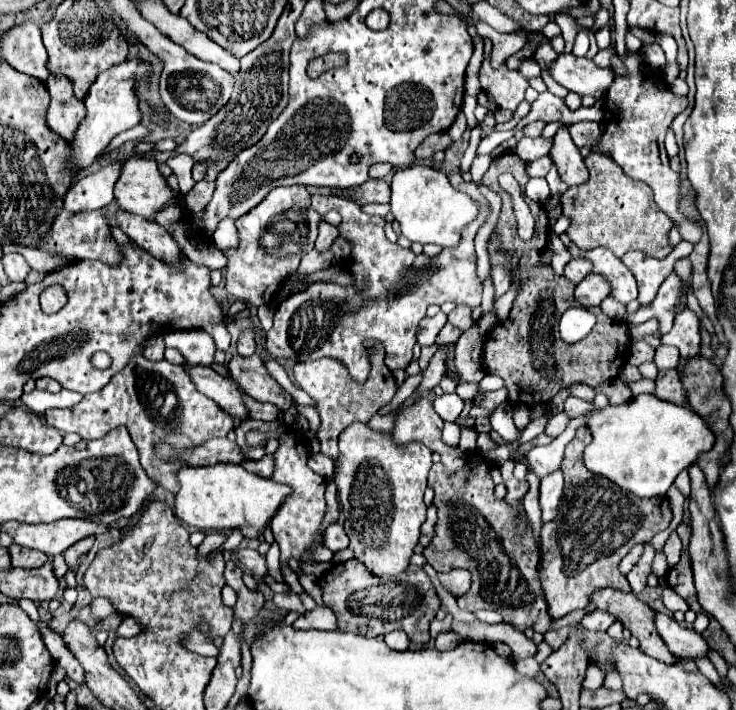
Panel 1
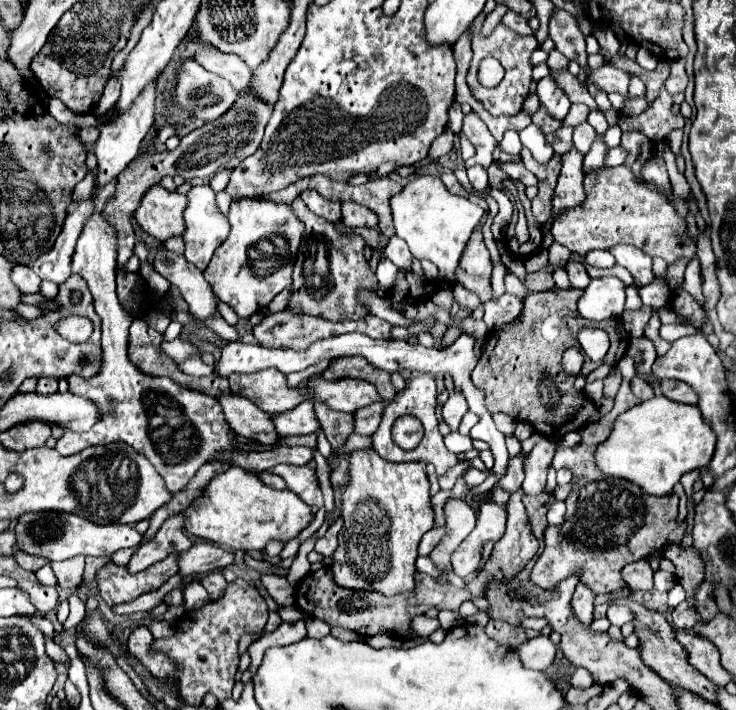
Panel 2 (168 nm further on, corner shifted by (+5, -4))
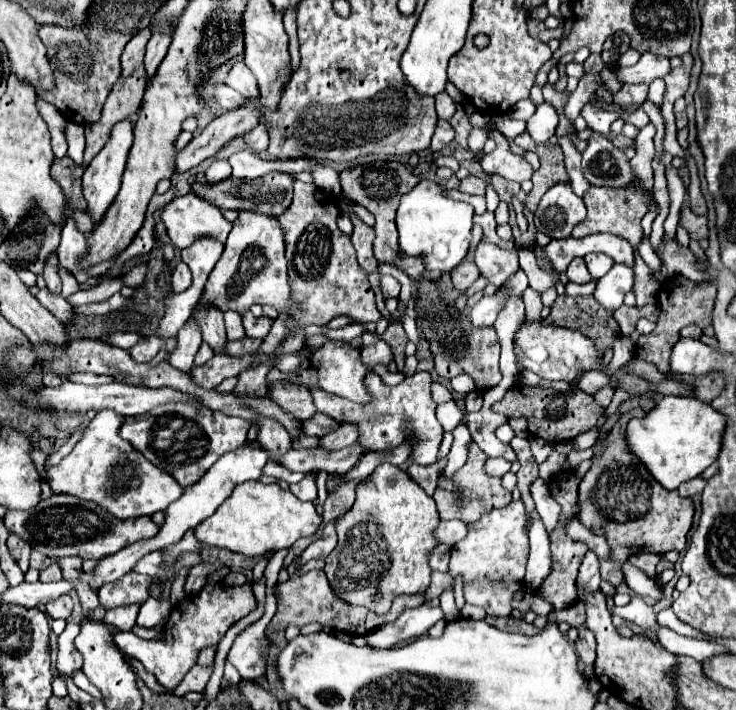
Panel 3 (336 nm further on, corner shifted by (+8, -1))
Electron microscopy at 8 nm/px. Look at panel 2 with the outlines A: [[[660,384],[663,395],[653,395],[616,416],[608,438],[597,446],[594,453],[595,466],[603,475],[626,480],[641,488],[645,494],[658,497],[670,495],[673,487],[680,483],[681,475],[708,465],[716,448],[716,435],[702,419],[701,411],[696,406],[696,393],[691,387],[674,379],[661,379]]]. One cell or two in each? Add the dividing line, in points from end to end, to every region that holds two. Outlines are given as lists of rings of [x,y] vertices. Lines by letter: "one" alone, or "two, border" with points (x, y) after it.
A: two, border (662, 395), (665, 395), (672, 401), (695, 405)

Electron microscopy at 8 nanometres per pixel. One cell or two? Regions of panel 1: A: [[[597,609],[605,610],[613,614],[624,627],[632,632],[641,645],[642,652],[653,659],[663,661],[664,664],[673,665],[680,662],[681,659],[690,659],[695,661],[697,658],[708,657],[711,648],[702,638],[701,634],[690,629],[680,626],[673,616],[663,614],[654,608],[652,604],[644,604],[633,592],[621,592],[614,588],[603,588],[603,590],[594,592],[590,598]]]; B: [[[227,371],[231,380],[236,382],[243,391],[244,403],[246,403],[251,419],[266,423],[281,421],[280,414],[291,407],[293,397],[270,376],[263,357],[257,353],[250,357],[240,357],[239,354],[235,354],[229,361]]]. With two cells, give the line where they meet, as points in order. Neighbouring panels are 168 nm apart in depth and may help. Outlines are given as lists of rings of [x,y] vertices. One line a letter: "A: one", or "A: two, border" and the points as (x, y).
A: two, border (657, 611), (654, 616), (654, 625), (657, 633), (667, 647), (676, 656), (681, 658)
B: two, border (244, 394), (262, 402), (273, 403), (282, 411)

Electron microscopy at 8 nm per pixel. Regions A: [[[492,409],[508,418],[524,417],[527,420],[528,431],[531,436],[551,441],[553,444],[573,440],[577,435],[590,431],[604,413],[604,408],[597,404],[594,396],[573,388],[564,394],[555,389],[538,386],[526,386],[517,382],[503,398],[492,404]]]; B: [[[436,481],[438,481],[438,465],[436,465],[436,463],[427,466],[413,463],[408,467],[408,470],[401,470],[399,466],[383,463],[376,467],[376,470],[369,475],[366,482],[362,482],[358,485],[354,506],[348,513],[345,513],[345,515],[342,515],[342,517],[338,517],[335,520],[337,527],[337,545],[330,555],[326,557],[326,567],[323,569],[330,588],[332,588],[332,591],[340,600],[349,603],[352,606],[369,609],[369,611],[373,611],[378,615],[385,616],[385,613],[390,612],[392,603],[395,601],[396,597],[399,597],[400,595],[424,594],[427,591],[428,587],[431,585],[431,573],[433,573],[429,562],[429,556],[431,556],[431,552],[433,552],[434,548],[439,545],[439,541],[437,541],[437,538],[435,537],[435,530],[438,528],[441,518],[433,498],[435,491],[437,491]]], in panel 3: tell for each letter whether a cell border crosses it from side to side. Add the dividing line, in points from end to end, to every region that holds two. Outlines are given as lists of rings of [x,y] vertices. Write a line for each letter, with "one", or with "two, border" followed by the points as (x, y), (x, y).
A: one
B: two, border (406, 470), (405, 472), (432, 497)

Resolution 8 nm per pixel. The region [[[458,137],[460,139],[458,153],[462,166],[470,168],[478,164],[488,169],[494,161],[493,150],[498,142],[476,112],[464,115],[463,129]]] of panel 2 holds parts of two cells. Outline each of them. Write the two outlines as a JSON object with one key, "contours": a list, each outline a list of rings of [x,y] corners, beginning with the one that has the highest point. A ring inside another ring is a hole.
{"contours":[[[[470,112],[470,114],[464,115],[463,129],[470,143],[476,148],[475,155],[467,159],[462,163],[465,168],[470,168],[474,164],[484,166],[488,169],[488,166],[494,161],[493,150],[497,146],[497,140],[491,135],[489,127],[485,125],[485,122],[479,118],[476,112]]],[[[461,132],[458,137],[460,139],[460,148],[458,149],[459,159],[463,163],[466,162],[467,159],[475,155],[474,153],[476,151],[476,148],[474,148],[475,146],[470,143],[471,141],[464,133]]]]}

